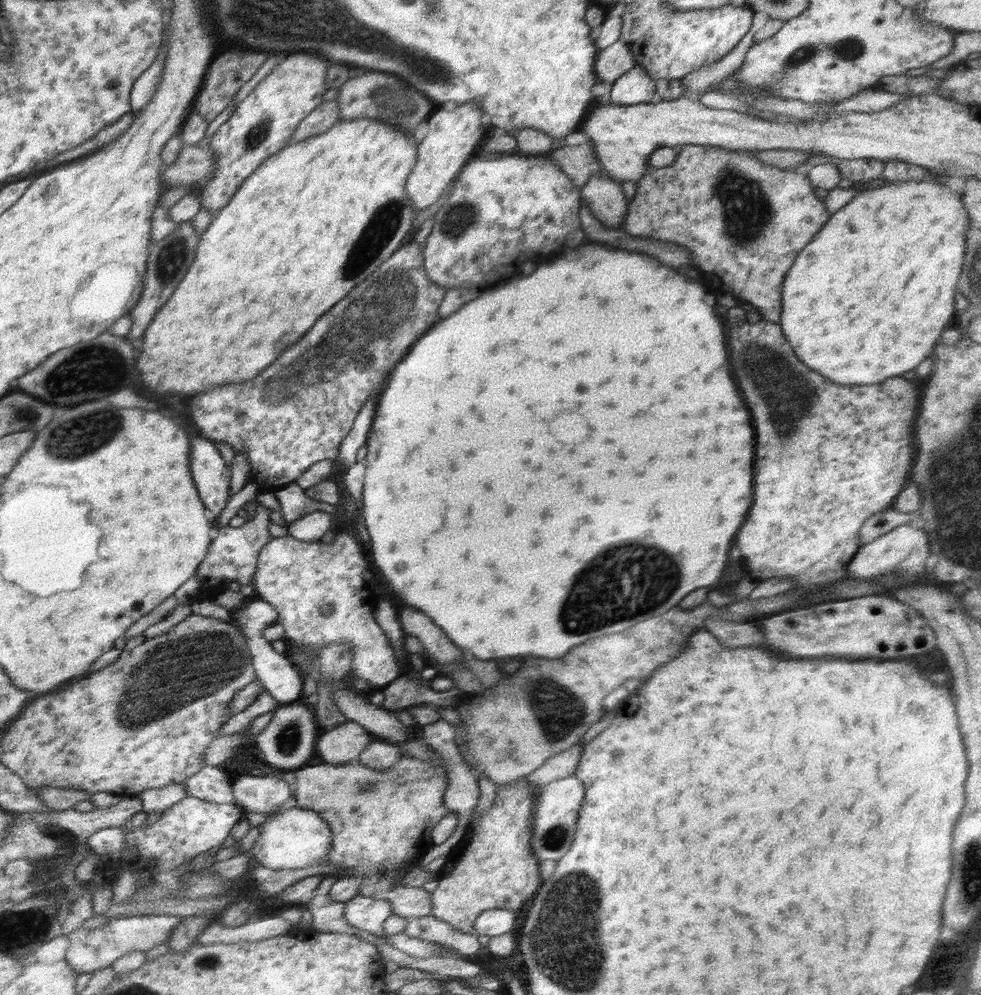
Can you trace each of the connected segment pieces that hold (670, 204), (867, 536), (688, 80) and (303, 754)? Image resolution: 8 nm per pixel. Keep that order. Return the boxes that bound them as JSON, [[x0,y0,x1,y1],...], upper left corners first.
[[621,144,831,324],[859,509,918,544],[681,30,754,99],[254,699,321,770]]

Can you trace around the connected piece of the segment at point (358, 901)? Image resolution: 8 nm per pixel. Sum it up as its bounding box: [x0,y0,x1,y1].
[344,895,393,942]

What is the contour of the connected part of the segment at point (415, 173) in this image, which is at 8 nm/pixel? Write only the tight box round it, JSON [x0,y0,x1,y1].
[405,102,485,212]

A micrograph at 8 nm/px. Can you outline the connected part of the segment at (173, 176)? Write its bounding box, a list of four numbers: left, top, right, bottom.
[159,145,218,189]

